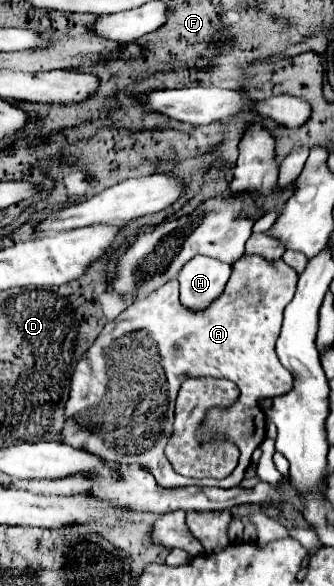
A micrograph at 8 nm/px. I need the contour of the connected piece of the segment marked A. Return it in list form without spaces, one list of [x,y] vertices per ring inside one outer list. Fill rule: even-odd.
[[[244,255],[234,265],[228,291],[204,313],[194,313],[186,309],[178,295],[178,281],[172,279],[164,283],[164,287],[152,291],[146,299],[134,301],[124,313],[110,321],[94,345],[82,355],[78,361],[72,383],[70,383],[70,399],[66,401],[66,427],[64,427],[64,441],[72,447],[82,447],[90,453],[100,455],[112,463],[136,463],[146,467],[162,487],[184,487],[184,485],[198,485],[198,487],[236,487],[244,479],[244,471],[250,465],[250,457],[254,449],[266,437],[266,419],[264,411],[260,409],[260,399],[264,397],[278,397],[292,389],[292,373],[282,367],[276,355],[276,339],[280,335],[284,307],[292,301],[296,293],[298,273],[292,271],[282,259],[266,261],[258,255]],[[190,377],[222,377],[230,379],[240,387],[240,399],[236,405],[228,409],[212,409],[208,413],[208,433],[214,437],[226,435],[240,447],[240,463],[232,475],[226,479],[190,479],[180,477],[164,455],[164,447],[168,443],[168,435],[172,433],[174,423],[174,403],[180,391],[180,385]]]

